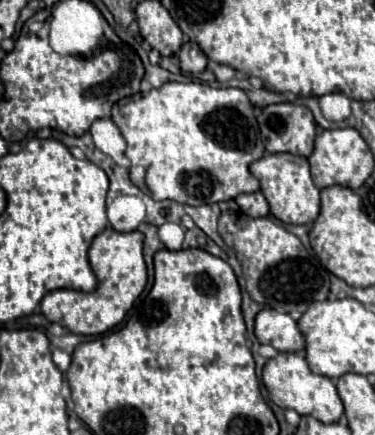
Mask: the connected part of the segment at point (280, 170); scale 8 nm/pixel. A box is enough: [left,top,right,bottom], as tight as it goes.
[250,154,320,224]

